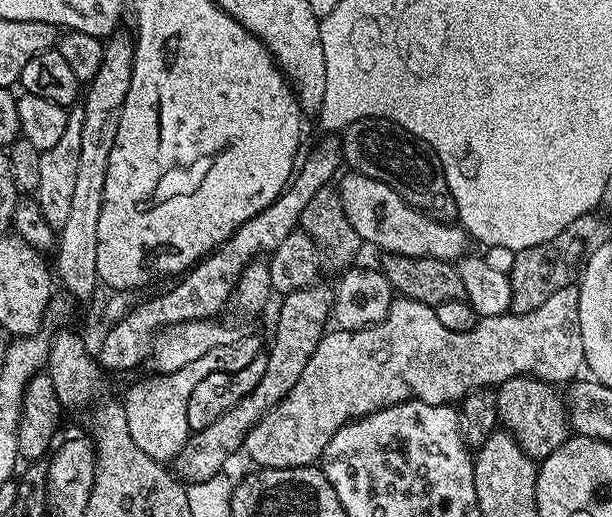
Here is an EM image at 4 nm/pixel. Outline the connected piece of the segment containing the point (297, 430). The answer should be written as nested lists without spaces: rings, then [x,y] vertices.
[[[576,285],[560,287],[554,293],[550,293],[550,297],[546,297],[546,301],[542,301],[542,305],[538,305],[538,309],[534,309],[530,313],[525,315],[509,313],[507,315],[495,315],[494,317],[480,317],[477,318],[476,323],[469,331],[463,331],[462,333],[454,333],[454,329],[446,329],[446,325],[442,325],[442,321],[438,321],[434,307],[427,307],[422,301],[414,301],[413,299],[393,298],[390,309],[381,323],[376,323],[373,327],[363,327],[357,331],[332,329],[321,337],[318,341],[318,349],[314,349],[314,357],[310,357],[310,361],[306,361],[306,369],[302,369],[302,377],[298,377],[298,381],[294,384],[294,389],[290,389],[290,393],[286,393],[286,397],[277,407],[266,412],[248,430],[242,444],[243,454],[248,454],[256,462],[255,466],[260,469],[266,467],[306,467],[315,464],[319,460],[321,453],[324,452],[326,445],[330,441],[330,437],[334,437],[334,433],[338,433],[338,429],[342,425],[346,425],[354,419],[360,419],[364,415],[369,415],[375,411],[381,411],[383,407],[393,407],[399,403],[408,403],[411,399],[417,399],[430,405],[438,405],[439,403],[452,405],[457,401],[463,400],[464,396],[470,391],[480,388],[495,389],[501,383],[510,381],[510,377],[518,377],[519,375],[532,375],[536,379],[541,379],[553,385],[561,385],[560,383],[564,383],[563,385],[571,384],[579,376],[576,374],[580,370],[583,372],[586,367],[584,350],[582,349],[582,329],[578,321],[579,292],[579,286]]]

